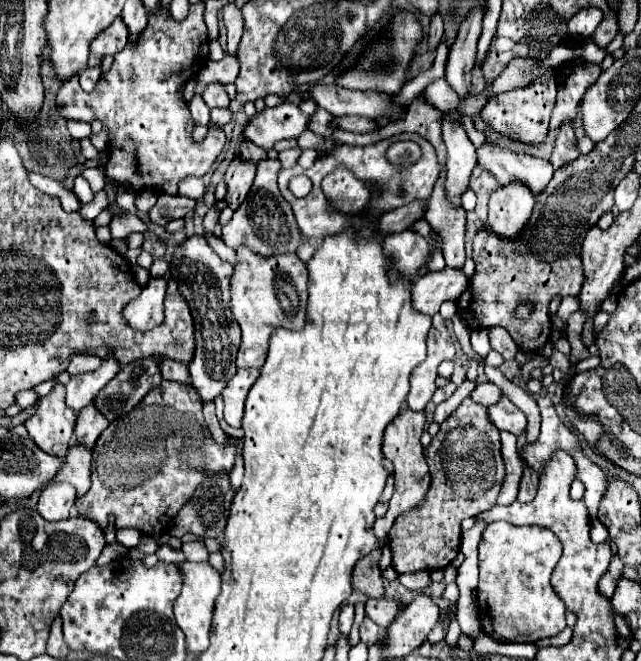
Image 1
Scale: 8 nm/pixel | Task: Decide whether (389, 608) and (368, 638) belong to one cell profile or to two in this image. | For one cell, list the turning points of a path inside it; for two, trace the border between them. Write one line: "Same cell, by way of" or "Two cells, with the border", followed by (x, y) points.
Two cells, with the border (366, 616), (372, 619), (372, 621), (374, 621), (374, 623), (376, 623), (376, 625), (378, 625), (378, 627), (383, 632)

